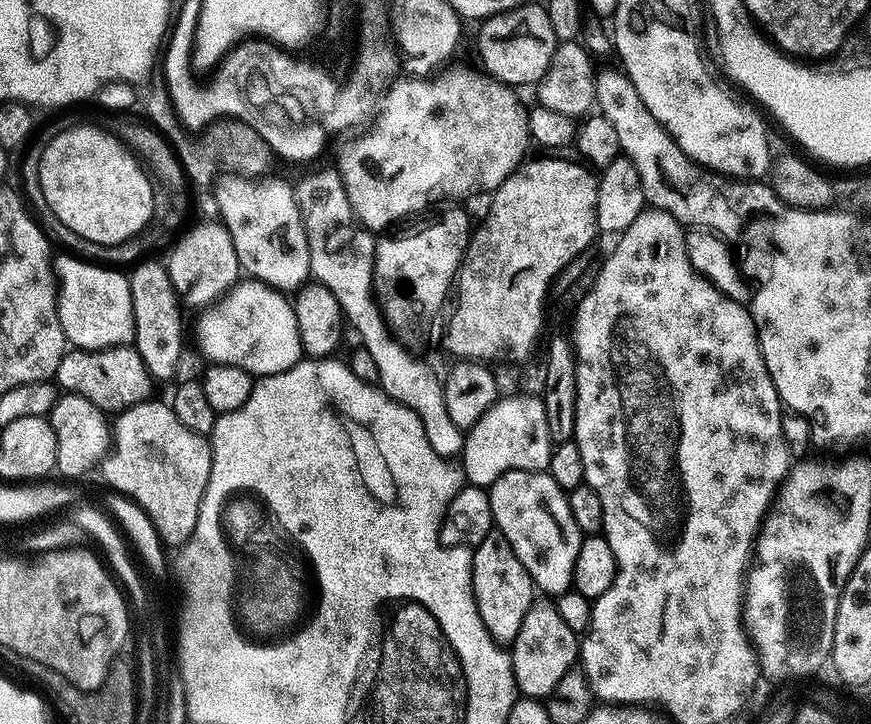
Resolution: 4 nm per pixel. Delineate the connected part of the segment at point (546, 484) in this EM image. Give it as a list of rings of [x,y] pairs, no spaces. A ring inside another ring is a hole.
[[[514,470],[499,476],[487,493],[495,531],[510,542],[514,554],[518,554],[518,562],[526,566],[533,585],[552,598],[569,591],[582,533],[574,522],[574,514],[570,514],[565,489],[560,488],[547,471]]]

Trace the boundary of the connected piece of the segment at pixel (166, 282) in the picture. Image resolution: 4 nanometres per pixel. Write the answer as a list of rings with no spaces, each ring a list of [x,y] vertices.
[[[147,260],[137,263],[128,276],[136,331],[134,347],[153,379],[160,382],[170,379],[180,364],[180,351],[184,348],[184,324],[180,321],[182,304],[170,282],[167,267],[161,261],[159,264],[156,260]]]

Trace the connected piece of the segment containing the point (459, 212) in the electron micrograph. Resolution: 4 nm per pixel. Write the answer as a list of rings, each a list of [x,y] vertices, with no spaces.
[[[460,206],[449,208],[452,209],[442,213],[429,228],[424,228],[421,232],[412,232],[409,236],[396,236],[393,240],[382,240],[382,238],[376,240],[374,299],[379,304],[389,329],[401,337],[424,332],[431,326],[432,319],[443,310],[444,299],[447,298],[451,288],[453,291],[460,275],[460,262],[468,248],[470,227],[468,228],[468,216]]]

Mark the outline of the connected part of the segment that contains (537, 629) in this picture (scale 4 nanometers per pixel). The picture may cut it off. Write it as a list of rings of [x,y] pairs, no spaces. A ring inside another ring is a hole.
[[[548,598],[533,599],[518,638],[510,645],[512,673],[516,679],[519,695],[524,698],[547,698],[556,691],[558,682],[577,663],[580,650],[578,634],[566,624],[557,605]]]

